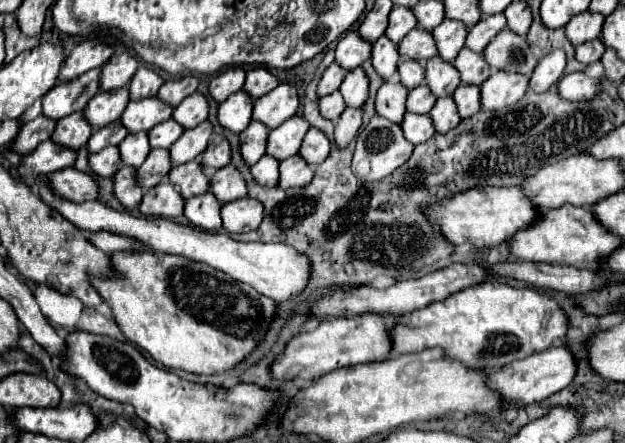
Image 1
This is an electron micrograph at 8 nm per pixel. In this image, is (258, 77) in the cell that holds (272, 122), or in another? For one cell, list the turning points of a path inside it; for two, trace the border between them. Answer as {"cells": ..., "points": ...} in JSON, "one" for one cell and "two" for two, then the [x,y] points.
{"cells":"two","points":[[254,99],[265,96],[265,94],[268,94],[282,83]]}

